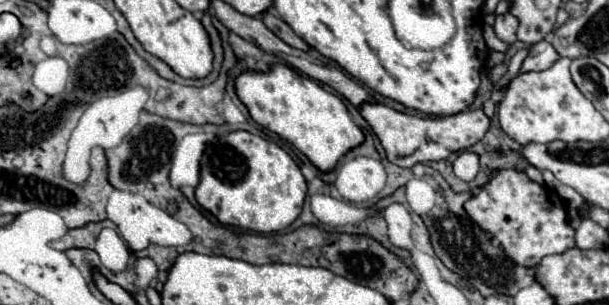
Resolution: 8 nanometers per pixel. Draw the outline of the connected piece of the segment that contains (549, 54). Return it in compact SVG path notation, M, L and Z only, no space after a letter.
M539 41L535 45L531 45L529 49L529 57L523 61L521 73L529 73L529 71L545 71L549 69L555 61L559 59L557 51L553 49L553 45L549 41Z

